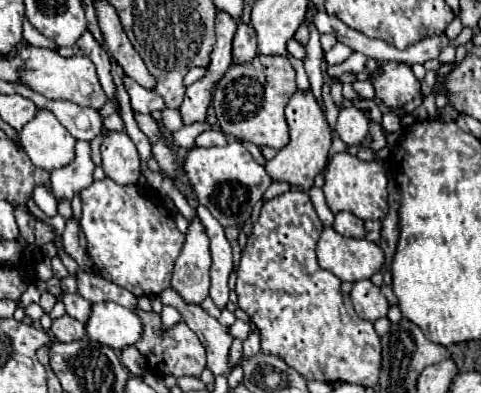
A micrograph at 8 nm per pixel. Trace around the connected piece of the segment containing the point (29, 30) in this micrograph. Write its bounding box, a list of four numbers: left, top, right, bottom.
[23,17,57,49]

